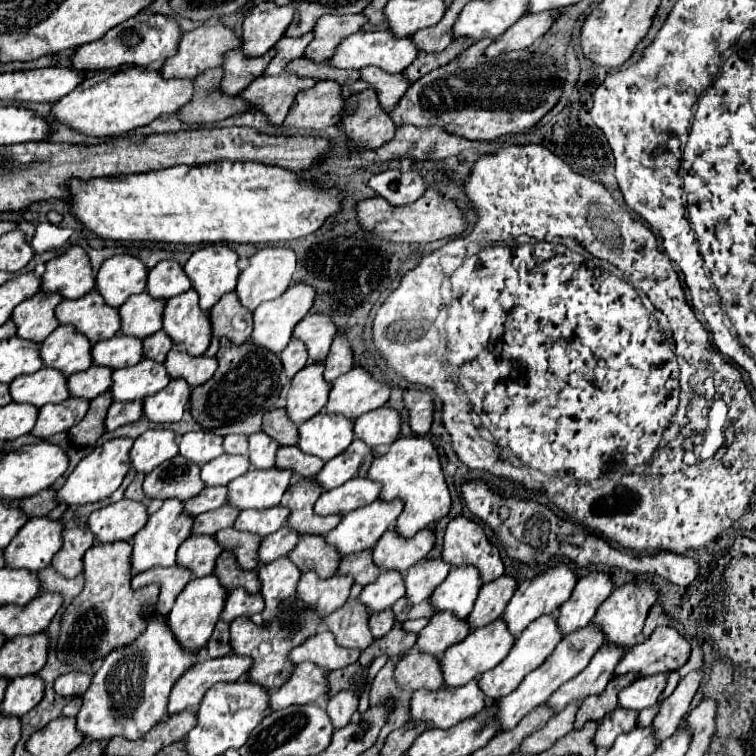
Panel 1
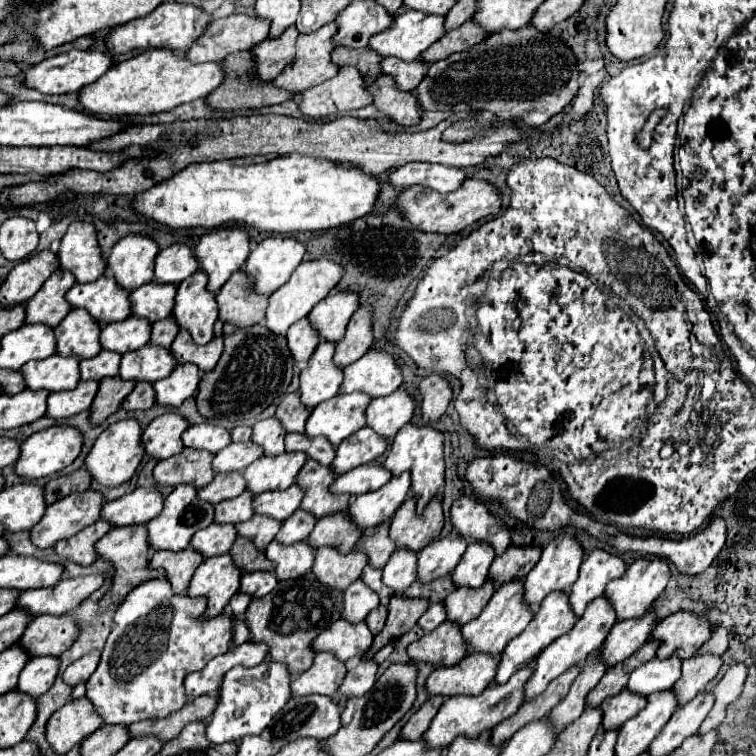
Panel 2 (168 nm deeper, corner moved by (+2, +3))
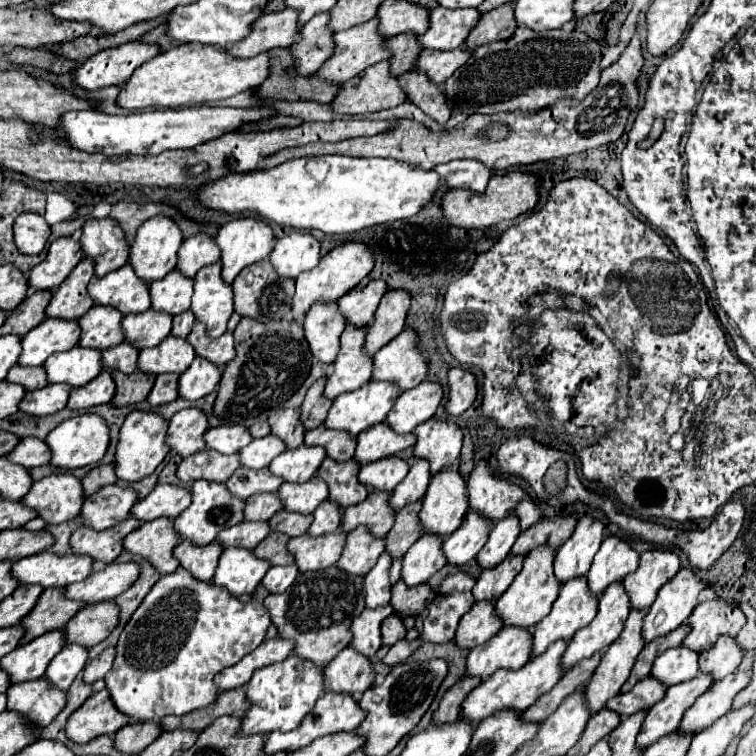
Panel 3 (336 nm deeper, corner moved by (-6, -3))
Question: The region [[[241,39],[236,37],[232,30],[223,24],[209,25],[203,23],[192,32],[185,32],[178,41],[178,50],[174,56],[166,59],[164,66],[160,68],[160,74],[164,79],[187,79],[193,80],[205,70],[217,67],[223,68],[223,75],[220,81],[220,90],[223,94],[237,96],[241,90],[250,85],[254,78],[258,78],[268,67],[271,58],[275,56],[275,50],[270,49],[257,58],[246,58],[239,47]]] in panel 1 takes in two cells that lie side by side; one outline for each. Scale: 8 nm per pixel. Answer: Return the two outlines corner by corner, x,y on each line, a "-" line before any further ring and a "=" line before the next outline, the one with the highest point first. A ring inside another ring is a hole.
203,23
192,32
185,32
178,41
178,50
174,56
166,59
164,66
160,68
160,74
164,79
187,79
193,80
205,70
221,67
223,64
224,53
229,50
239,48
241,39
236,37
232,30
223,24
217,23
209,25
=
239,48
224,53
223,75
220,81
220,90
223,94
237,96
241,90
250,85
254,78
258,78
268,67
271,58
275,56
275,50
270,49
257,58
246,58

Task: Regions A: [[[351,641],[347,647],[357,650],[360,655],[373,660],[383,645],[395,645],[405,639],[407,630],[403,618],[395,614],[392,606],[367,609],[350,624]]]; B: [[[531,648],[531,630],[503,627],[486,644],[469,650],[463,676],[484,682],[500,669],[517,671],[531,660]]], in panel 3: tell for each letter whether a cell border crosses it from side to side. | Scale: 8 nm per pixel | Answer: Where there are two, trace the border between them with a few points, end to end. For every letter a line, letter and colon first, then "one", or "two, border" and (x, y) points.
A: two, border (394, 614), (391, 613), (380, 624), (382, 643)
B: one

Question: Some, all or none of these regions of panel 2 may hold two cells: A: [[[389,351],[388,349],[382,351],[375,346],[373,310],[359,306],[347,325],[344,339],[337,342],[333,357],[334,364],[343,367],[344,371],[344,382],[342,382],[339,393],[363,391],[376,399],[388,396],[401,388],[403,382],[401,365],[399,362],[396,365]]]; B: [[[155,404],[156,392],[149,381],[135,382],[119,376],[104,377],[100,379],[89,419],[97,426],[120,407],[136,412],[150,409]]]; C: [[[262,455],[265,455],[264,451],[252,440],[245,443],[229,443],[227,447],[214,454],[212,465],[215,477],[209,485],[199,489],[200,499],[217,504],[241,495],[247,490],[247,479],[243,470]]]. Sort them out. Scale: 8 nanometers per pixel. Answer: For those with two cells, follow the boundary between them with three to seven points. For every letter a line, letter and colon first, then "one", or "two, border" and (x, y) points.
A: two, border (374, 346), (358, 358), (343, 368)
B: two, border (137, 382), (123, 399), (121, 406)
C: two, border (242, 472), (232, 470), (221, 471), (215, 474)

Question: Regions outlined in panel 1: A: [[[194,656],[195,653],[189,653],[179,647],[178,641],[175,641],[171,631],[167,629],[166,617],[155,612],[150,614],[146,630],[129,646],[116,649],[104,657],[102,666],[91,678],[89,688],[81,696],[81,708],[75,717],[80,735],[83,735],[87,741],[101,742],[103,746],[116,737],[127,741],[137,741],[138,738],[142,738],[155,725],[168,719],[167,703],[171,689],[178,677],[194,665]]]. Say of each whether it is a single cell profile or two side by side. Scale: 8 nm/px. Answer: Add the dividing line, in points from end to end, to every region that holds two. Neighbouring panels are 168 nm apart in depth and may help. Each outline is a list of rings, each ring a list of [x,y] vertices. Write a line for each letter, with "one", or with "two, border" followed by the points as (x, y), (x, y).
A: one

